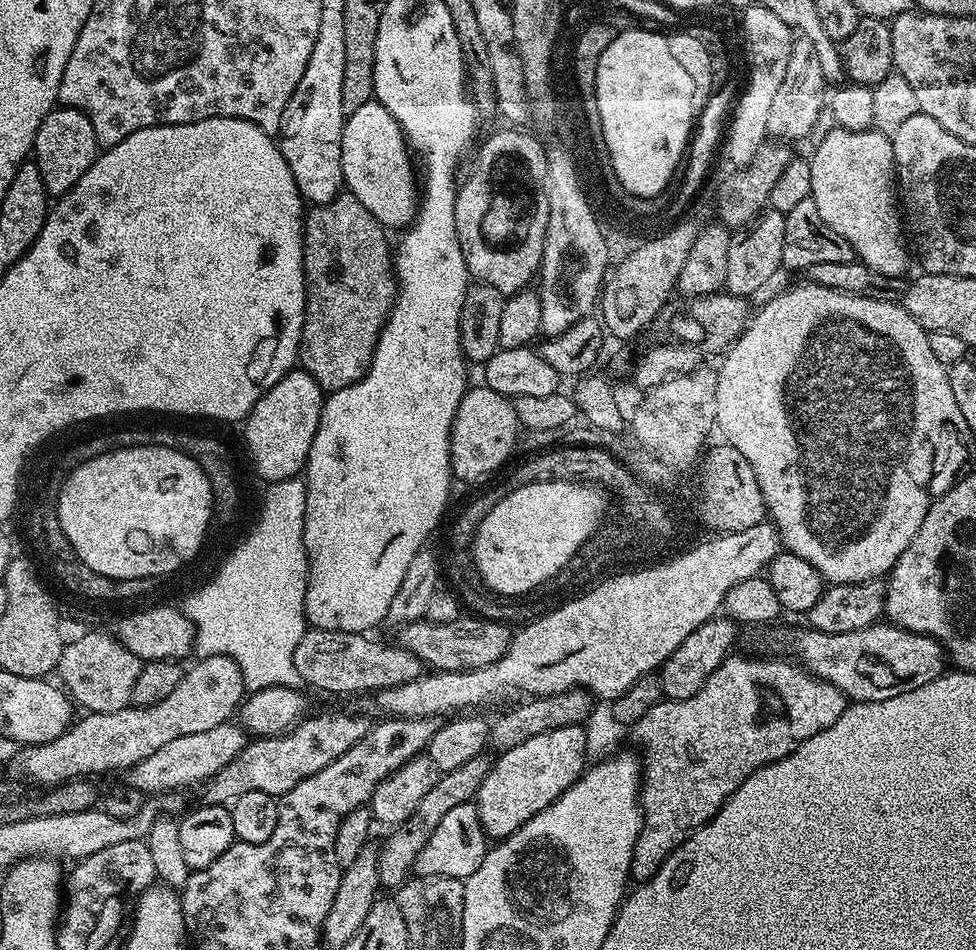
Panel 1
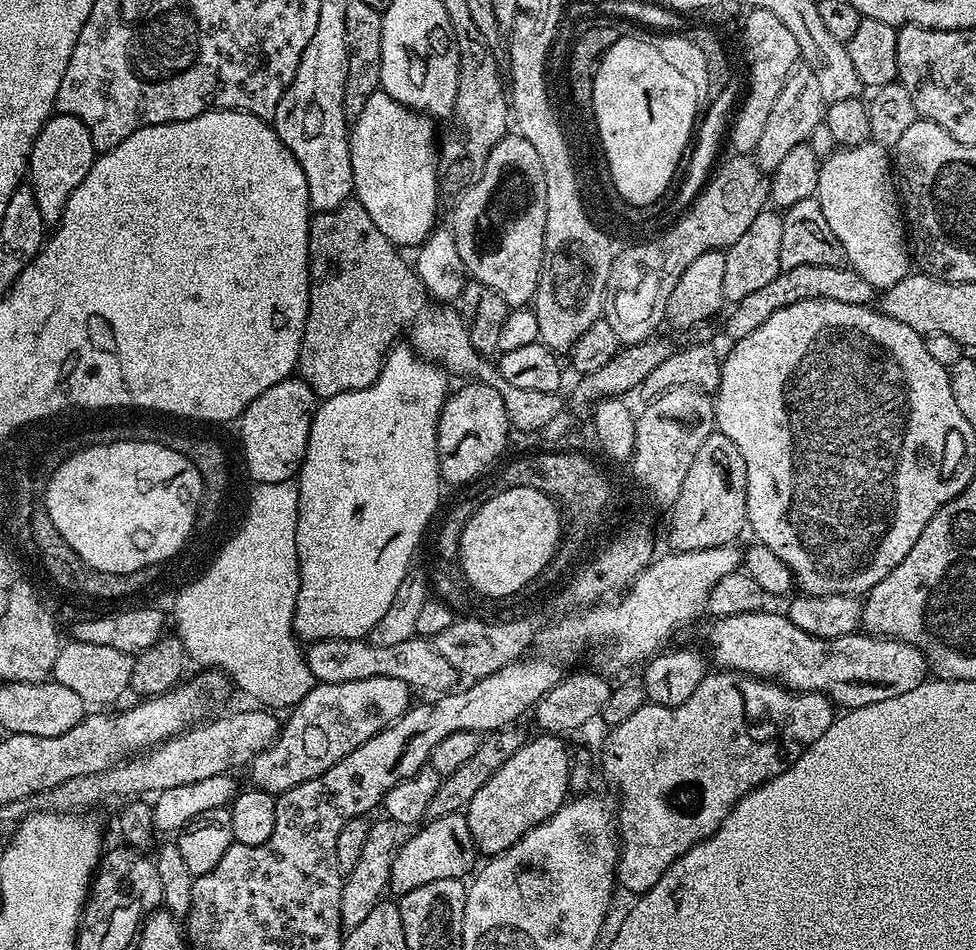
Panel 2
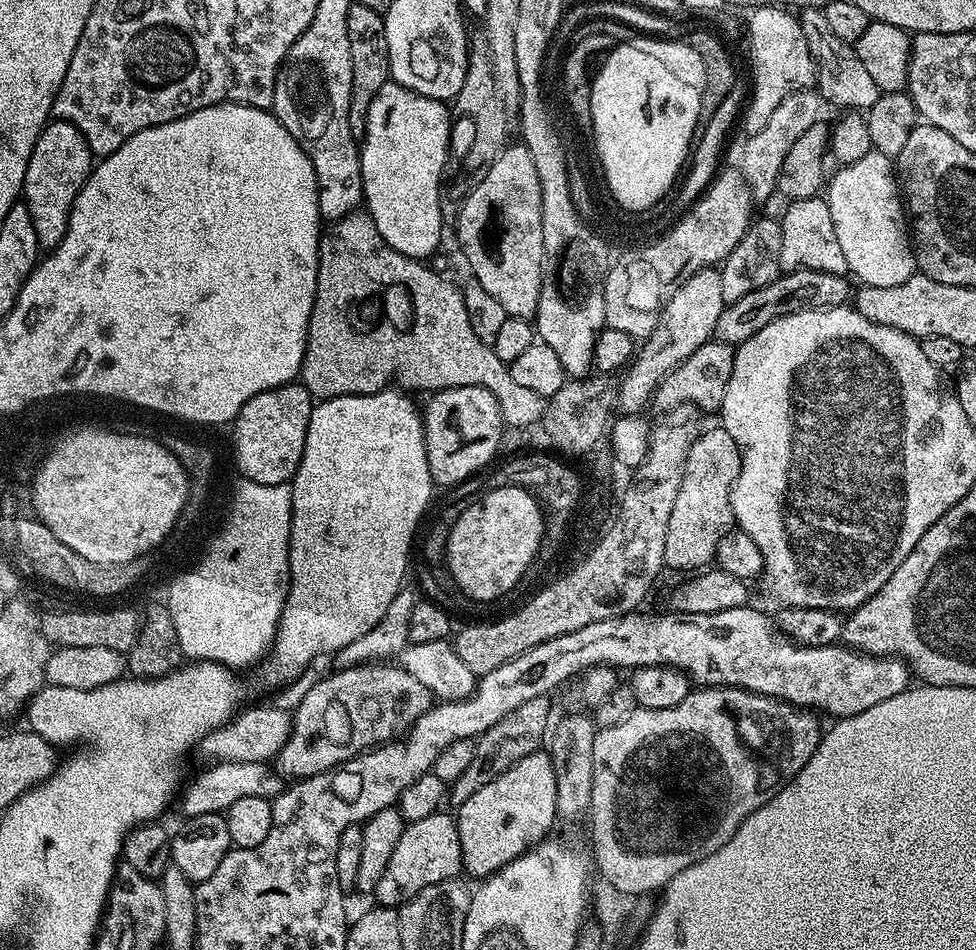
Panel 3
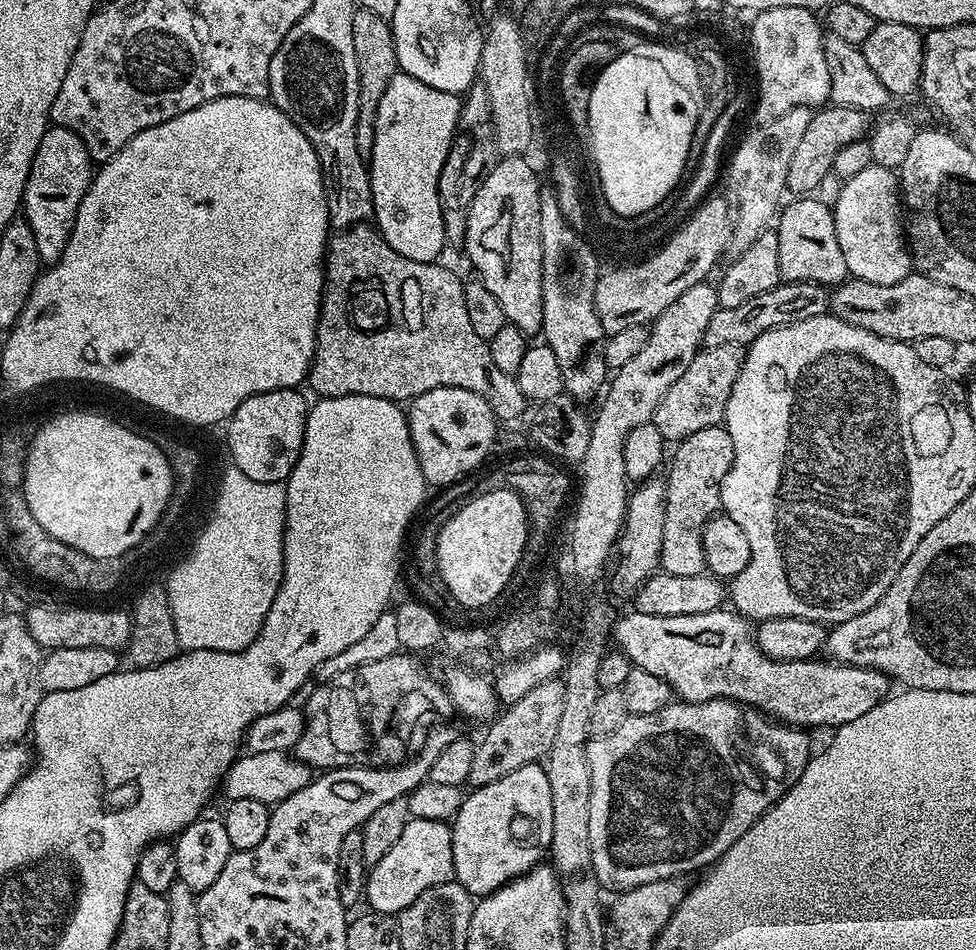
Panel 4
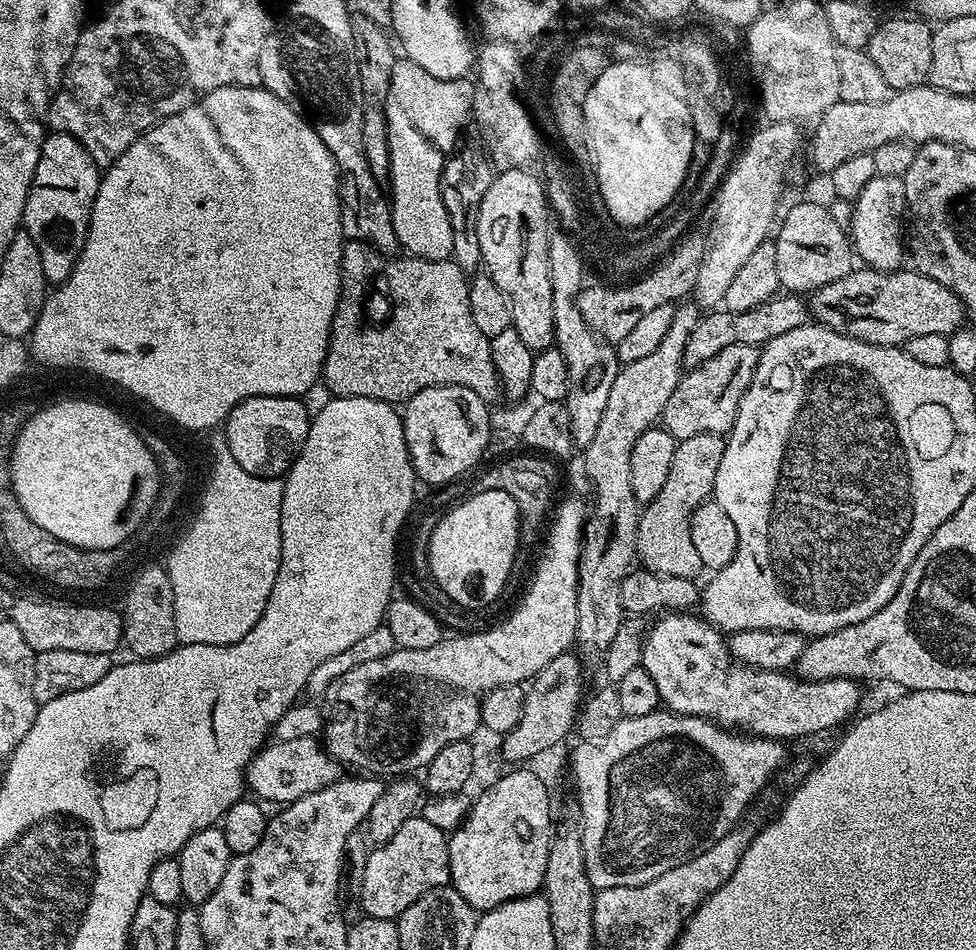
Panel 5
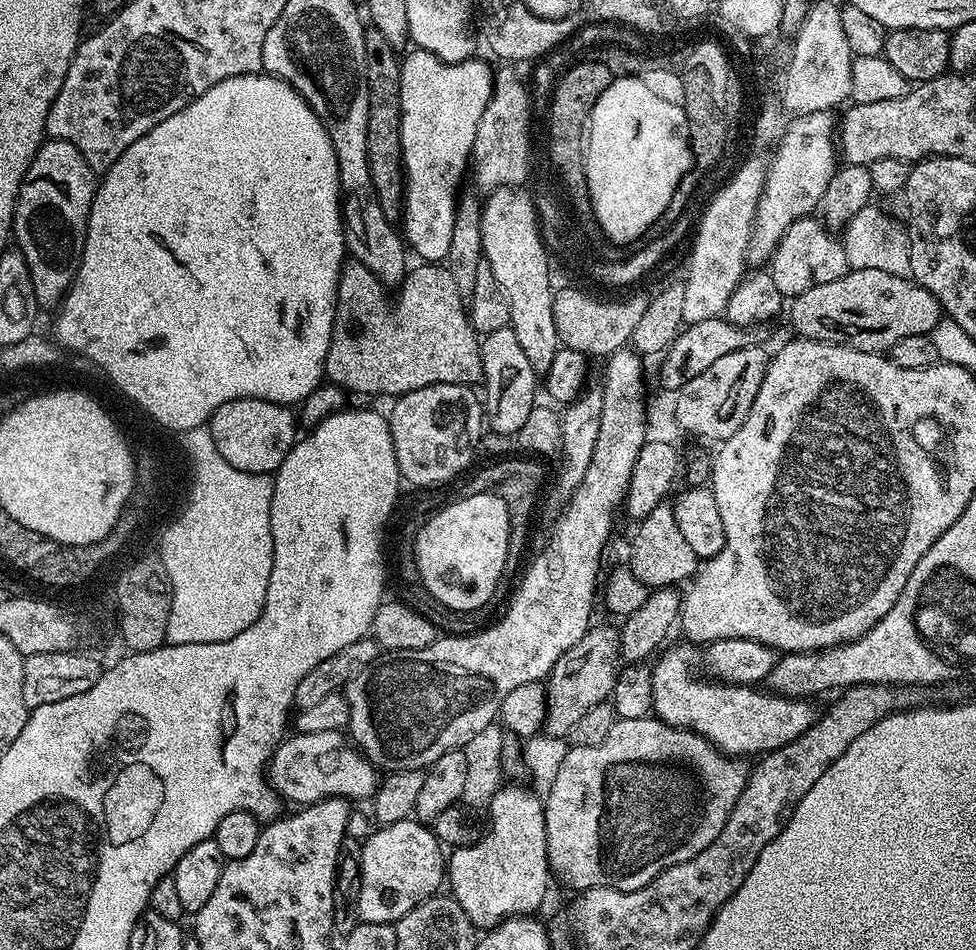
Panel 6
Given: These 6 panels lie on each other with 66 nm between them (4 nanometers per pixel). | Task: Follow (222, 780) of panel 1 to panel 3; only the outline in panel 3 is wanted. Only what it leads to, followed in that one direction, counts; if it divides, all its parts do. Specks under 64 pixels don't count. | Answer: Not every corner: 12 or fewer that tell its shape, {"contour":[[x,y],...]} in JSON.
{"contour":[[395,663],[317,679],[274,761],[289,781],[389,744],[430,707]]}

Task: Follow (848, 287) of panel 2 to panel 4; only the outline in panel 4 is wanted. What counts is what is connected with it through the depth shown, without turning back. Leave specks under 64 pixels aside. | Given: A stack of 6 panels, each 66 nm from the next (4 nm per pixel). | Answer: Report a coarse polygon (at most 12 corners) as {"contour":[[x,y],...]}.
{"contour":[[782,282],[717,308],[704,348],[747,346],[772,328],[818,318],[825,285]]}

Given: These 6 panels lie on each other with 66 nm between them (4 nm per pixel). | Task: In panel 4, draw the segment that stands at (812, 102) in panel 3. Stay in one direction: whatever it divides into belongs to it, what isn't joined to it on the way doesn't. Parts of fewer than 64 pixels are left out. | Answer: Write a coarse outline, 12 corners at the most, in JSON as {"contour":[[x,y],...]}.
{"contour":[[794,107],[726,164],[733,249],[777,219],[786,170],[812,121]]}

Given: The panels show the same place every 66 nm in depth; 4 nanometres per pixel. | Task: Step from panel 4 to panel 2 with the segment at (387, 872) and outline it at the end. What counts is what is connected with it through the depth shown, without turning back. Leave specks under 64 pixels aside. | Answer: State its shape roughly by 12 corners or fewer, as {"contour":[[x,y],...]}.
{"contour":[[464,812],[428,820],[401,844],[388,886],[405,896],[473,871]]}

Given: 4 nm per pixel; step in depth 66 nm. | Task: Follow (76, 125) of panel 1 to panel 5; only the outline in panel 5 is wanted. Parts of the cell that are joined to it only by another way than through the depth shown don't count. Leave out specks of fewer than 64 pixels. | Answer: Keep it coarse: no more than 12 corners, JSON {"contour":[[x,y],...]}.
{"contour":[[45,135],[22,230],[49,285],[68,277],[101,169]]}

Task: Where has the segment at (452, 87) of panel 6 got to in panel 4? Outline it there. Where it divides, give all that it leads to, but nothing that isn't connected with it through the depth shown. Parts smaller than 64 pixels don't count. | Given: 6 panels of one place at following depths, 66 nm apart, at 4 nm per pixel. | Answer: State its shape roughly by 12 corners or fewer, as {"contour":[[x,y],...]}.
{"contour":[[397,70],[378,102],[372,214],[402,260],[446,251],[457,93]]}

